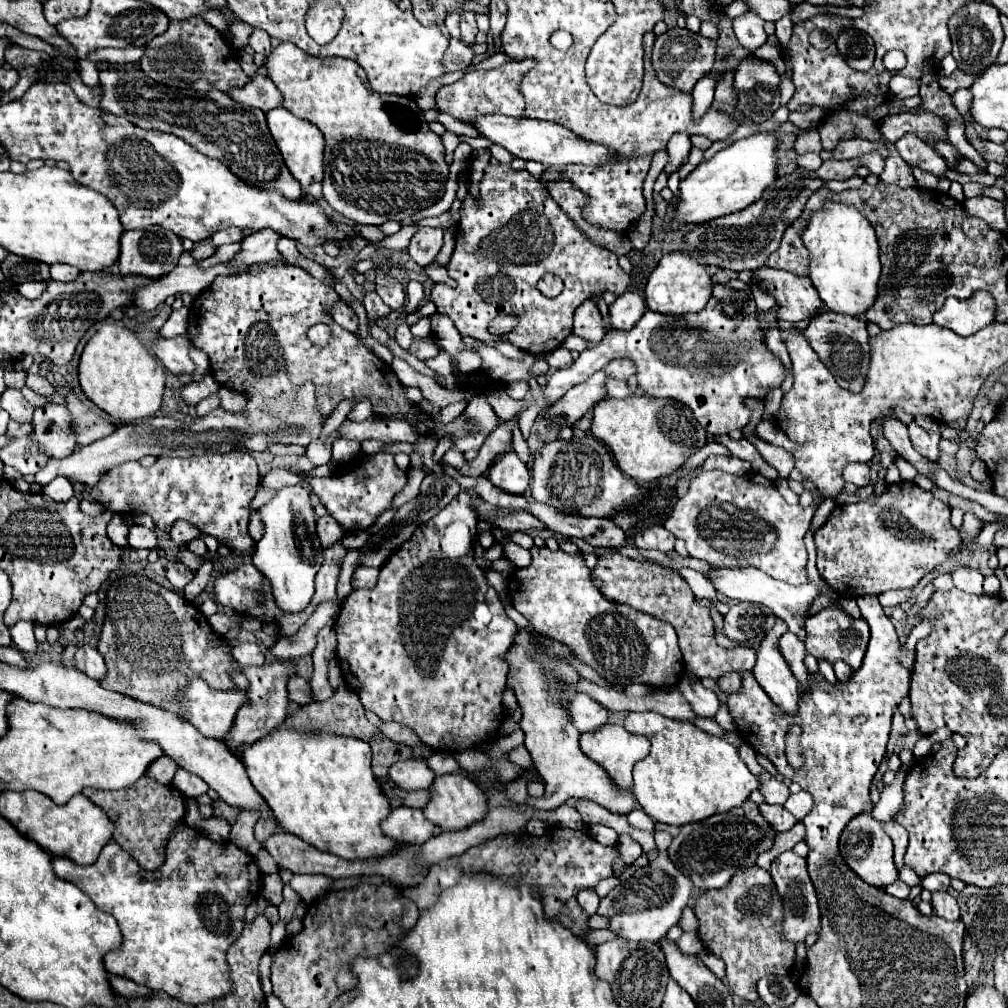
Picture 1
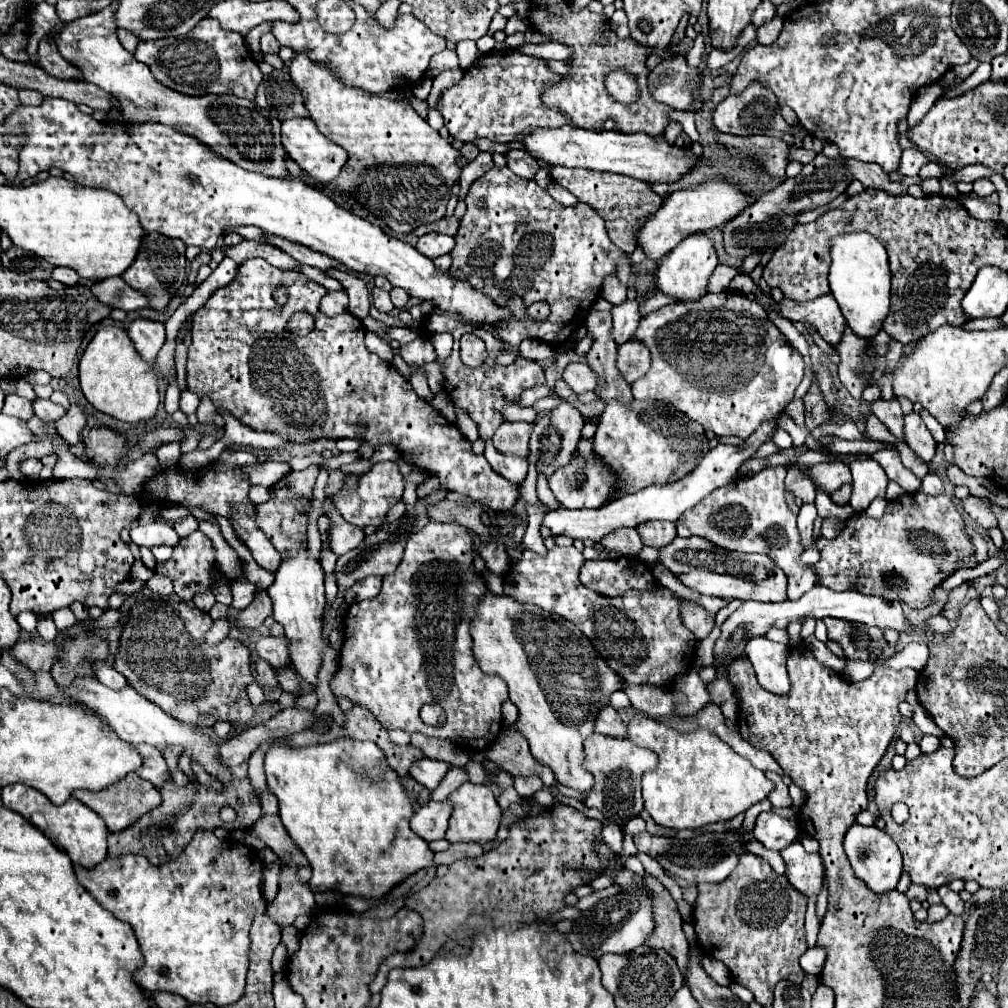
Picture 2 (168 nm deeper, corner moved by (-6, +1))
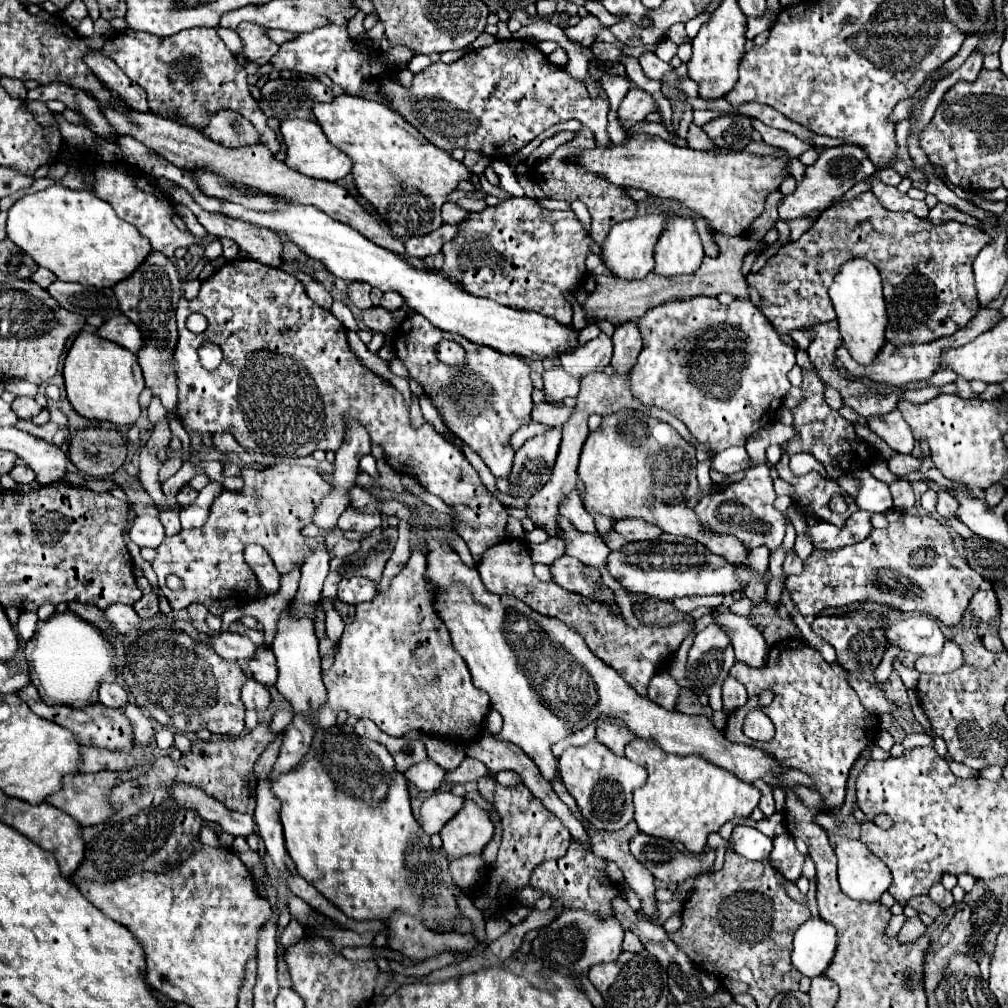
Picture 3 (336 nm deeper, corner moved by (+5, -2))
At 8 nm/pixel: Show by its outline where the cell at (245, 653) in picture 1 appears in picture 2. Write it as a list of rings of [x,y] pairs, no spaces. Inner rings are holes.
[[[258,659],[256,663],[256,681],[260,683],[262,689],[272,689],[278,685],[276,675],[274,675],[274,667],[262,659]]]

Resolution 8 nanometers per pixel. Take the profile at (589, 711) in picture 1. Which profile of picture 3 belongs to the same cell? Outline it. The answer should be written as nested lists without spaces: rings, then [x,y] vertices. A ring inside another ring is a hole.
[[[603,720],[599,726],[597,726],[597,740],[601,744],[605,744],[609,750],[613,750],[615,754],[623,756],[623,748],[629,740],[633,740],[635,734],[623,726],[623,724],[617,724],[617,722],[611,722],[611,720]]]

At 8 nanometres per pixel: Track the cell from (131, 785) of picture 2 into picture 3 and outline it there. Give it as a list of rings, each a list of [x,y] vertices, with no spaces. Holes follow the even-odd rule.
[[[117,772],[65,776],[63,788],[51,794],[47,802],[65,810],[81,826],[95,826],[115,814],[115,808],[109,802],[109,792],[119,782],[121,778]]]

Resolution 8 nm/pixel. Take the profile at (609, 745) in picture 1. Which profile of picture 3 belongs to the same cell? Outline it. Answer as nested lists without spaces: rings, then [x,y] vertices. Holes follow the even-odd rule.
[[[591,740],[585,746],[571,746],[559,758],[559,776],[567,792],[577,800],[583,816],[599,830],[621,830],[633,820],[631,794],[647,780],[647,770],[625,756],[613,754],[601,742]]]

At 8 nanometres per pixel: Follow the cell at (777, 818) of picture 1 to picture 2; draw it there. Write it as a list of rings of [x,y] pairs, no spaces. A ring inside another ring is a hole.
[[[768,811],[768,813],[760,813],[758,815],[758,819],[754,823],[752,835],[766,849],[782,851],[792,841],[798,839],[798,825],[794,821],[782,819],[782,817],[778,817],[778,815],[774,815],[774,813]]]

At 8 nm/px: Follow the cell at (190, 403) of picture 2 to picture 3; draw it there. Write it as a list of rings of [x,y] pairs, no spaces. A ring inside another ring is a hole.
[[[153,250],[127,280],[121,280],[113,286],[121,312],[131,322],[135,322],[137,328],[143,332],[145,344],[143,344],[143,352],[139,352],[137,358],[143,368],[145,384],[153,390],[155,396],[161,398],[169,418],[175,416],[177,410],[177,380],[173,370],[173,352],[177,344],[175,308],[179,302],[179,286],[181,282],[175,264],[157,250]]]

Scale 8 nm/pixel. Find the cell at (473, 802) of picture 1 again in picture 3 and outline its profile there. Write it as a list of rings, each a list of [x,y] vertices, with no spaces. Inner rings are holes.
[[[465,798],[463,808],[443,826],[439,836],[449,858],[479,854],[493,838],[493,822],[489,820],[489,814],[477,806],[477,802]]]

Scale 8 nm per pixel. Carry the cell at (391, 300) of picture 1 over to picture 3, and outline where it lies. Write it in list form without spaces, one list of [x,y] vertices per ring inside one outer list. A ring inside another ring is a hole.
[[[385,292],[383,298],[381,298],[381,306],[385,310],[391,310],[393,312],[393,310],[397,310],[397,308],[403,306],[403,298],[397,292]]]

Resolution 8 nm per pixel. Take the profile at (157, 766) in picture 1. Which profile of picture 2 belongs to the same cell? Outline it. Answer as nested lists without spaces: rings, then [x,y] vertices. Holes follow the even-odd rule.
[[[138,745],[138,747],[134,747],[136,751],[138,751],[138,755],[142,757],[142,765],[136,769],[136,773],[142,777],[142,779],[146,779],[146,781],[150,781],[150,783],[154,783],[156,787],[158,785],[164,785],[164,781],[166,781],[166,761],[164,761],[164,757],[162,757],[162,753],[158,751],[158,749],[154,749],[154,747],[150,747],[150,745]]]

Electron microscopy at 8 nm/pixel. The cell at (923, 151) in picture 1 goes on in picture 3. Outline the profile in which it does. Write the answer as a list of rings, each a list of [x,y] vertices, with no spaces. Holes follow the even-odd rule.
[[[883,168],[883,170],[877,170],[875,176],[877,176],[881,182],[891,184],[891,186],[897,186],[897,184],[901,182],[901,178],[903,178],[895,168]]]

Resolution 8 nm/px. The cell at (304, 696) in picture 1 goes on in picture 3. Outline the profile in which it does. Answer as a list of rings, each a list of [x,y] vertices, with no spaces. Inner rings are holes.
[[[263,648],[263,652],[259,652],[259,658],[249,660],[249,668],[253,672],[253,678],[261,684],[273,686],[277,682],[277,660],[269,648]]]

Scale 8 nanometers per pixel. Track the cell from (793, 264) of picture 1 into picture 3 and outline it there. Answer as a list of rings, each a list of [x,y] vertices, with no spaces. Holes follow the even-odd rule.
[[[863,192],[853,202],[835,204],[827,208],[827,212],[821,212],[815,226],[811,226],[799,240],[781,246],[757,274],[747,276],[747,282],[757,288],[761,296],[761,312],[771,320],[775,330],[779,334],[789,334],[791,330],[801,330],[815,322],[835,320],[835,312],[827,296],[835,268],[839,268],[839,264],[851,256],[863,256],[877,266],[883,278],[883,294],[889,314],[885,330],[887,340],[891,340],[891,344],[925,344],[935,338],[955,334],[977,314],[980,304],[972,265],[979,250],[987,244],[991,244],[991,236],[977,226],[967,226],[953,220],[935,226],[933,222],[917,218],[911,212],[889,212],[871,192]]]

